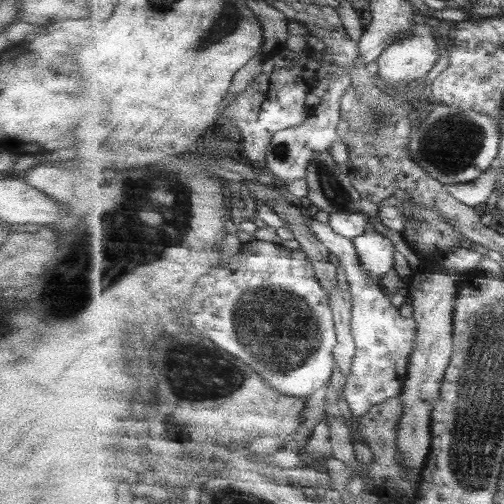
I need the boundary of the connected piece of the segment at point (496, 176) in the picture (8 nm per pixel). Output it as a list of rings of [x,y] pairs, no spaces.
[[[495,162],[475,181],[468,183],[445,184],[457,200],[465,204],[478,208],[489,200],[491,192],[495,192],[498,188],[499,179],[502,177],[502,170],[496,166]]]

